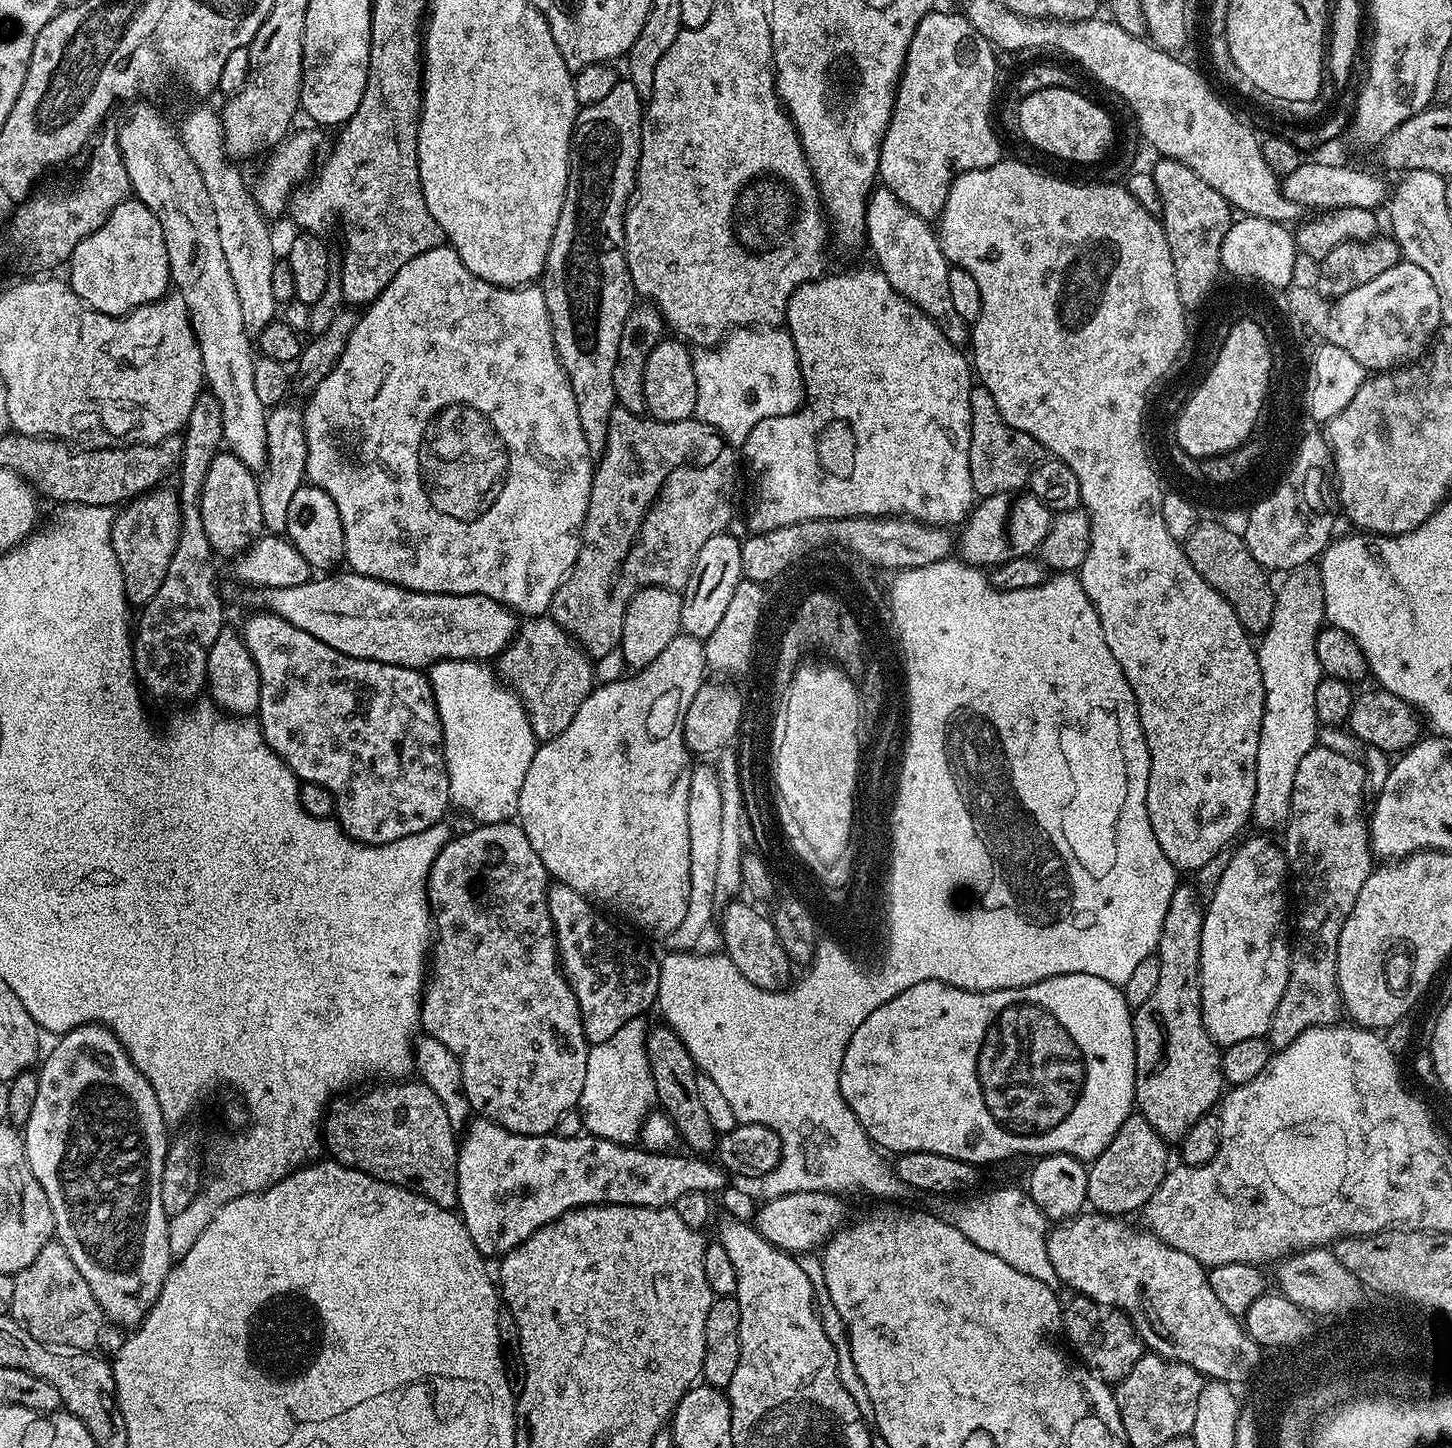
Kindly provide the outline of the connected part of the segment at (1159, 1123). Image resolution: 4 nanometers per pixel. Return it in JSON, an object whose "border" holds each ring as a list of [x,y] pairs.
{"border":[[[1177,883],[1170,898],[1170,910],[1166,910],[1166,918],[1162,922],[1162,934],[1158,945],[1161,966],[1158,986],[1145,1004],[1135,1009],[1132,1018],[1136,1047],[1135,1107],[1139,1115],[1144,1116],[1146,1122],[1154,1126],[1154,1130],[1158,1130],[1165,1142],[1183,1140],[1190,1126],[1198,1122],[1198,1118],[1213,1111],[1221,1103],[1222,1093],[1226,1088],[1226,1081],[1220,1069],[1222,1048],[1208,1033],[1204,1025],[1204,1012],[1200,1008],[1200,951],[1205,909],[1202,907],[1199,891],[1191,883],[1188,884]]]}

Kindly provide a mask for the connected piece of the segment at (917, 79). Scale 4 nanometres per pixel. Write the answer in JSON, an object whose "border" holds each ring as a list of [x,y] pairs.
{"border":[[[933,10],[922,18],[904,59],[904,73],[896,87],[892,118],[880,147],[878,180],[885,188],[914,210],[923,220],[932,222],[946,206],[950,186],[957,176],[970,170],[994,166],[1002,159],[1000,140],[992,129],[992,99],[996,96],[997,49],[968,20],[967,16]]]}

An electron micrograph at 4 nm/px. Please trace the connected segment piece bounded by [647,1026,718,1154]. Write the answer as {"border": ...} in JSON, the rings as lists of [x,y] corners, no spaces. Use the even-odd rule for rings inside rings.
{"border":[[[670,1026],[653,1027],[648,1033],[648,1061],[656,1087],[656,1099],[672,1124],[676,1127],[679,1139],[688,1143],[687,1151],[692,1154],[708,1154],[718,1144],[718,1133],[702,1106],[702,1094],[698,1090],[698,1069],[691,1054],[686,1050],[682,1038]]]}

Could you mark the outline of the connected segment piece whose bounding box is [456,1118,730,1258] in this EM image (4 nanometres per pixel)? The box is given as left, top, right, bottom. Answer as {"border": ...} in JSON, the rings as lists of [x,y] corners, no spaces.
{"border":[[[476,1118],[463,1129],[462,1139],[458,1144],[456,1154],[456,1173],[458,1174],[458,1215],[463,1220],[474,1246],[479,1250],[481,1256],[485,1258],[503,1258],[510,1250],[514,1250],[523,1240],[530,1238],[542,1226],[554,1222],[562,1214],[566,1214],[572,1208],[585,1208],[591,1204],[632,1204],[636,1208],[667,1208],[675,1205],[682,1194],[691,1192],[706,1192],[709,1194],[719,1194],[730,1184],[729,1173],[720,1167],[719,1163],[708,1161],[708,1158],[697,1158],[692,1154],[684,1156],[674,1156],[676,1154],[665,1154],[662,1152],[647,1151],[640,1146],[629,1146],[626,1144],[615,1144],[609,1140],[603,1140],[591,1134],[584,1136],[556,1136],[549,1134],[546,1136],[523,1136],[517,1132],[508,1132],[502,1126],[483,1118]]]}

